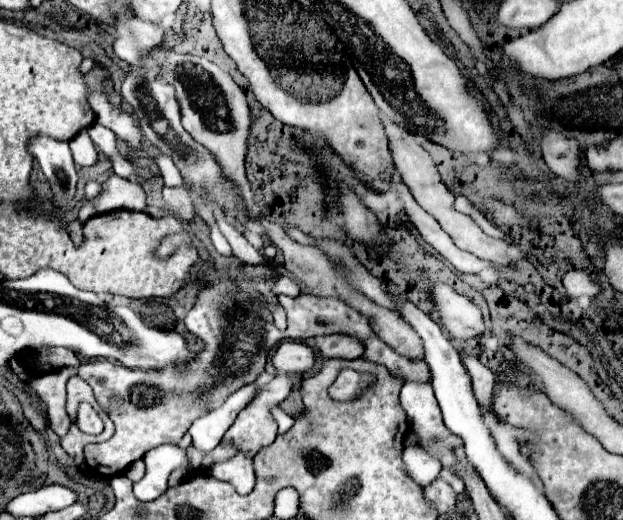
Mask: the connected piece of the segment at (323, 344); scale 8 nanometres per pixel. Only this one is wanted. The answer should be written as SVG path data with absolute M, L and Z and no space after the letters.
M330 334L330 336L320 336L316 338L316 348L324 358L360 358L362 356L362 346L358 338L350 338L344 334Z

